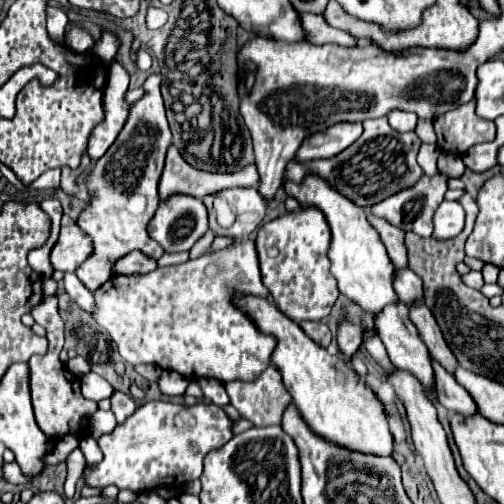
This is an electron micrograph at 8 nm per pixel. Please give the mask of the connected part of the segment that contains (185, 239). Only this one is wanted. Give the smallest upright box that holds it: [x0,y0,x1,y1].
[147,196,207,254]

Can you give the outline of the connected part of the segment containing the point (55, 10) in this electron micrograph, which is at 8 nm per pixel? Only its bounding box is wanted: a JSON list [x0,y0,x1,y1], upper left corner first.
[47,6,67,44]

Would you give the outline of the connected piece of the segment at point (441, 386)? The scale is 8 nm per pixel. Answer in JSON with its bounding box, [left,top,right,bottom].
[433,362,477,416]

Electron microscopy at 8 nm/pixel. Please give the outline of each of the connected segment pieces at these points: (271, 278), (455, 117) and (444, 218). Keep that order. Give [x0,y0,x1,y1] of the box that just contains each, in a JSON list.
[[257,208,339,322],[435,100,495,156],[435,202,465,238]]

